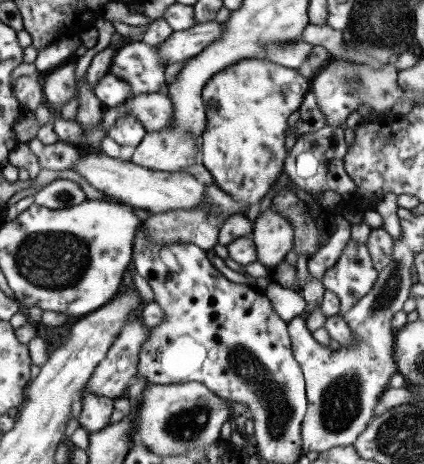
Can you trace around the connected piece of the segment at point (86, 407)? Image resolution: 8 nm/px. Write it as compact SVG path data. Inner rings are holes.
M84 386L81 390L81 412L78 423L90 432L97 432L110 423L113 400L106 396L92 394Z

